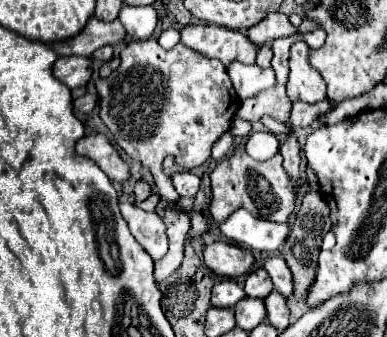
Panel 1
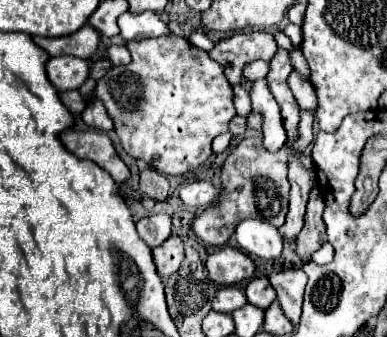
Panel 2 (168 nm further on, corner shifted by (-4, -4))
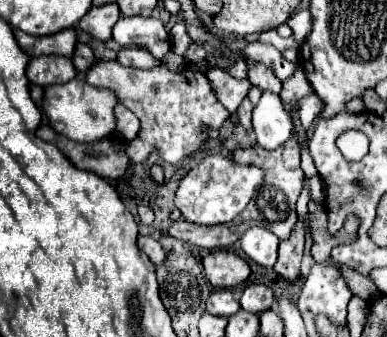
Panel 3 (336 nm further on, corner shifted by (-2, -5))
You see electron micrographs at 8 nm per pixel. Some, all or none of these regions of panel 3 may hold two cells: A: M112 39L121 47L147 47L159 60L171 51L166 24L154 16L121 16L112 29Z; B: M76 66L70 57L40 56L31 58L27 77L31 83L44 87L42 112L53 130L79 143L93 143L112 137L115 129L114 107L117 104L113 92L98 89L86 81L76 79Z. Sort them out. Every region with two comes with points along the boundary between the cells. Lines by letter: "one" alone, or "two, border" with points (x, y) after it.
A: one
B: two, border (75, 78), (61, 84), (50, 84), (44, 88)

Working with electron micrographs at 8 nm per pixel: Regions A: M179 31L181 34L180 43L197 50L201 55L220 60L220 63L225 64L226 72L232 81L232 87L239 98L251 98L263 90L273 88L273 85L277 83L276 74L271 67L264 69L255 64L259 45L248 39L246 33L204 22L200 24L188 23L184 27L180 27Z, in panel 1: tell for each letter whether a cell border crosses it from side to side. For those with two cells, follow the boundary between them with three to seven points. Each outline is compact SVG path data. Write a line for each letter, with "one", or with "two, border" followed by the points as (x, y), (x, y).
A: two, border (254, 63), (244, 64), (240, 61), (231, 60), (225, 65)

